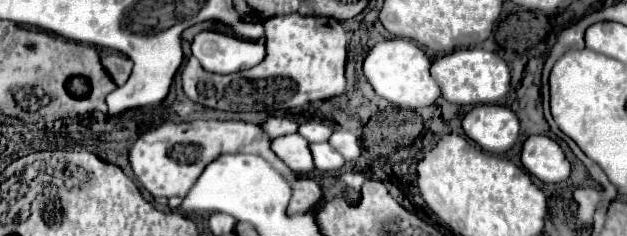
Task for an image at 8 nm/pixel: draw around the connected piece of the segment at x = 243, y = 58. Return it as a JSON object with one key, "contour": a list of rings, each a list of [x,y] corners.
{"contour":[[[201,31],[191,43],[191,53],[201,61],[203,69],[225,75],[259,65],[265,57],[265,45],[261,41],[245,41],[225,33]]]}

